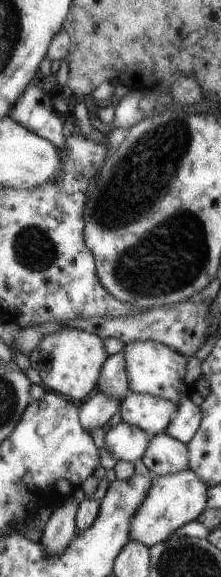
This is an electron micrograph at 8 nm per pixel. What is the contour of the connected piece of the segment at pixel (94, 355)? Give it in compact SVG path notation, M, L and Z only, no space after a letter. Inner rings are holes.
M66 326L42 336L28 357L30 366L39 372L46 390L61 393L74 402L80 402L97 386L104 362L109 355L105 351L105 341L99 335Z

